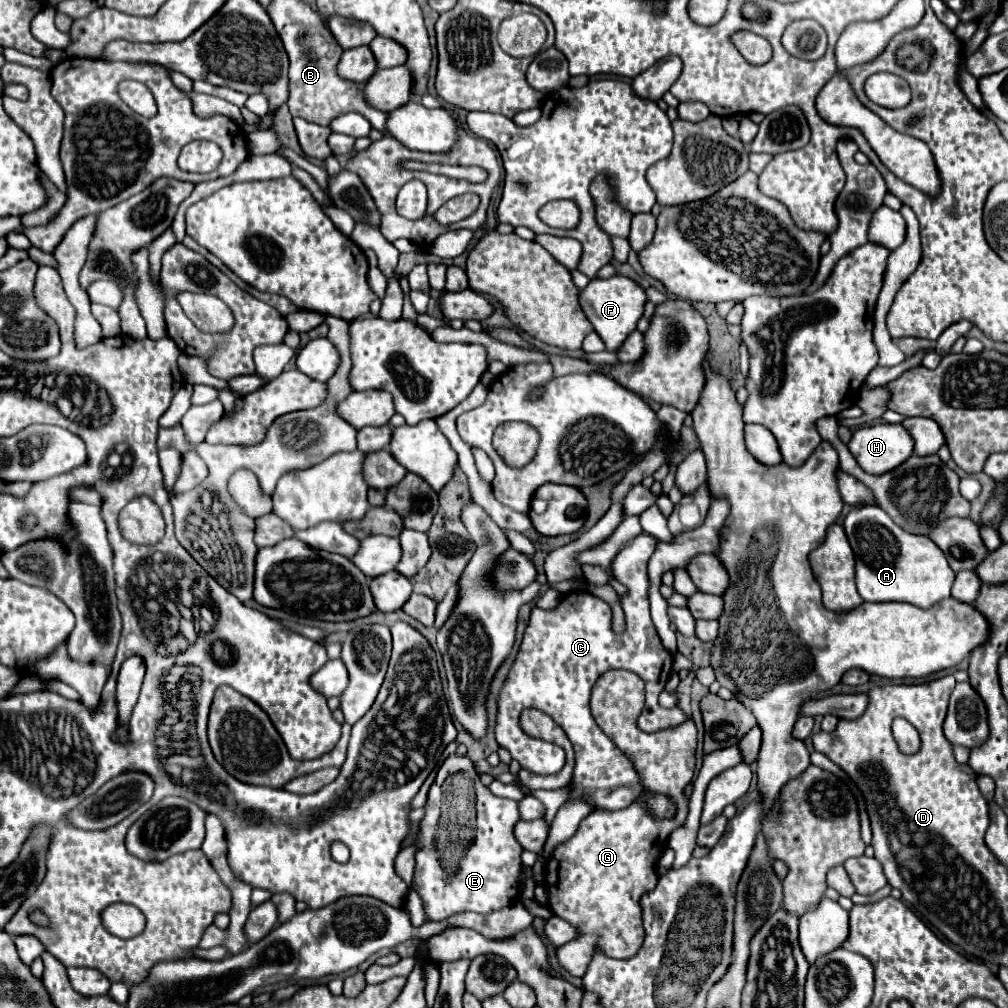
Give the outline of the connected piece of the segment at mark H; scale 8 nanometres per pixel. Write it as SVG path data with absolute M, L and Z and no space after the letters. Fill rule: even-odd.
M876 423L854 431L848 449L866 473L882 475L912 455L914 441L902 425Z

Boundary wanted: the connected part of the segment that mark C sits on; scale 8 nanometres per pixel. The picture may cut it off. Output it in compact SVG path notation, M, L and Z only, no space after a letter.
M638 535L632 543L628 543L628 547L624 547L624 551L620 551L620 555L616 555L612 563L614 579L624 583L630 591L626 597L622 597L626 623L622 633L612 631L612 609L608 603L586 591L566 593L560 605L550 611L534 607L518 657L500 693L496 717L498 745L508 749L512 759L516 759L522 769L534 773L550 771L550 745L526 735L518 725L520 711L526 707L548 713L566 731L576 753L574 775L570 781L572 791L568 801L584 799L592 805L592 809L620 811L644 795L640 775L632 761L614 745L610 737L604 735L590 713L590 691L600 675L610 669L628 669L644 679L645 704L638 717L638 727L646 733L678 727L690 719L682 709L664 709L658 703L658 695L670 677L674 655L662 645L650 619L646 565L654 549L654 537Z

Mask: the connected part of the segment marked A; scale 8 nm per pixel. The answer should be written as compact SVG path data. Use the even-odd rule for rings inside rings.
M854 507L844 519L844 531L856 555L856 585L864 601L908 601L926 609L950 597L956 573L930 537L904 531L880 507Z

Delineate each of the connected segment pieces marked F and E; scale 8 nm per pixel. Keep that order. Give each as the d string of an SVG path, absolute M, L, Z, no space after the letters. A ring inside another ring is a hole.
M614 275L610 279L594 279L580 295L580 305L584 313L588 313L588 319L594 325L594 331L606 343L606 351L612 351L612 353L618 351L624 339L636 329L640 317L644 315L646 301L648 297L644 287L622 275Z
M450 755L446 759L430 787L426 817L420 823L416 841L418 851L412 881L412 889L424 899L430 921L442 921L464 911L486 915L516 903L520 895L520 855L524 851L514 837L514 825L518 821L518 801L492 795L480 783L468 757ZM446 805L450 807L446 809ZM498 873L500 883L496 883Z

